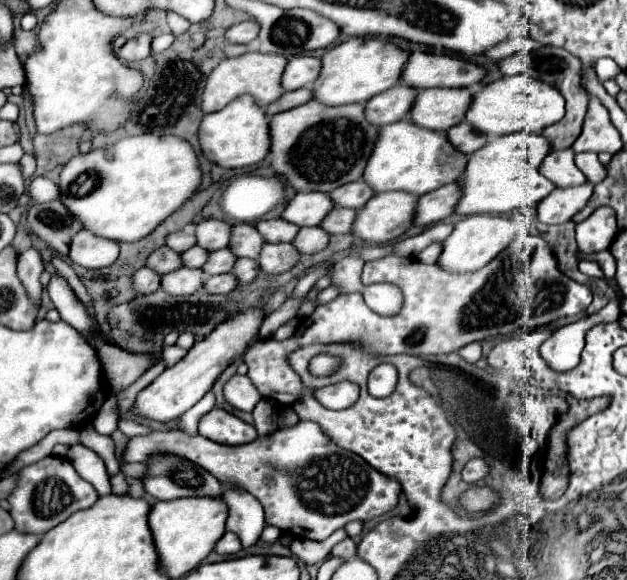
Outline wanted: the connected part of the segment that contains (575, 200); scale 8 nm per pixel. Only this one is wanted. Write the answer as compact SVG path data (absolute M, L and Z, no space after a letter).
M584 182L574 188L556 188L544 202L538 206L538 220L542 224L564 224L572 220L576 212L580 212L590 196L592 196L594 186L590 182Z

